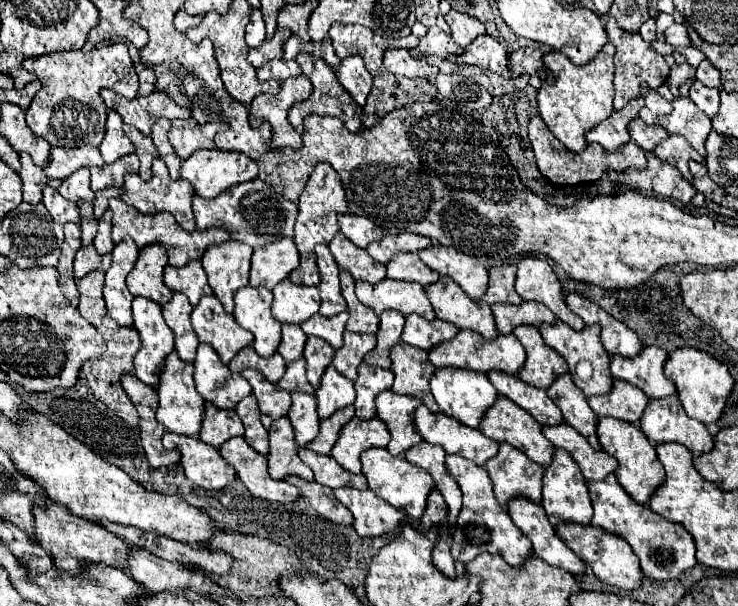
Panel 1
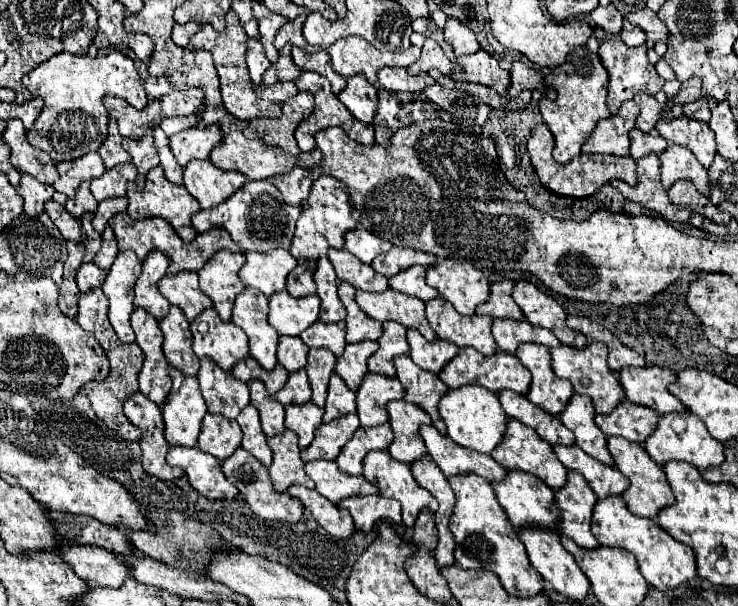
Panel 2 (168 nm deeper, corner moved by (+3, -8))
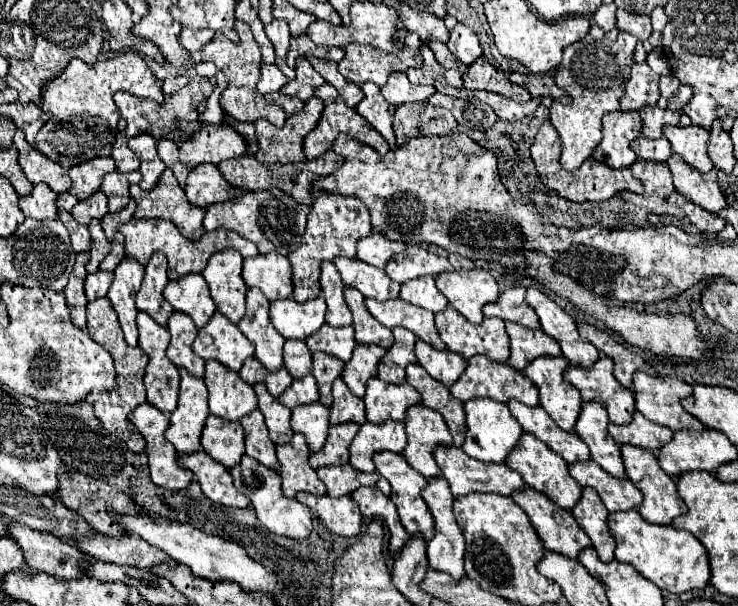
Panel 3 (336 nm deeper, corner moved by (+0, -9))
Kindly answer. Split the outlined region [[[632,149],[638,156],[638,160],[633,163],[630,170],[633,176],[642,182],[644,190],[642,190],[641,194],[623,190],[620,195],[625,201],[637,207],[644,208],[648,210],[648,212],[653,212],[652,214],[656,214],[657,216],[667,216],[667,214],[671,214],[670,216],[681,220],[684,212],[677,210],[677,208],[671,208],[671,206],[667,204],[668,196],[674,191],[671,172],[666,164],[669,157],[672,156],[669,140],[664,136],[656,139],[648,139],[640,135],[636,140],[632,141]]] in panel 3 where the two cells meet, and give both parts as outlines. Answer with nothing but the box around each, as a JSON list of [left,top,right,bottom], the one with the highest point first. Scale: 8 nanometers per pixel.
[[632,135,672,162],[620,159,683,220]]

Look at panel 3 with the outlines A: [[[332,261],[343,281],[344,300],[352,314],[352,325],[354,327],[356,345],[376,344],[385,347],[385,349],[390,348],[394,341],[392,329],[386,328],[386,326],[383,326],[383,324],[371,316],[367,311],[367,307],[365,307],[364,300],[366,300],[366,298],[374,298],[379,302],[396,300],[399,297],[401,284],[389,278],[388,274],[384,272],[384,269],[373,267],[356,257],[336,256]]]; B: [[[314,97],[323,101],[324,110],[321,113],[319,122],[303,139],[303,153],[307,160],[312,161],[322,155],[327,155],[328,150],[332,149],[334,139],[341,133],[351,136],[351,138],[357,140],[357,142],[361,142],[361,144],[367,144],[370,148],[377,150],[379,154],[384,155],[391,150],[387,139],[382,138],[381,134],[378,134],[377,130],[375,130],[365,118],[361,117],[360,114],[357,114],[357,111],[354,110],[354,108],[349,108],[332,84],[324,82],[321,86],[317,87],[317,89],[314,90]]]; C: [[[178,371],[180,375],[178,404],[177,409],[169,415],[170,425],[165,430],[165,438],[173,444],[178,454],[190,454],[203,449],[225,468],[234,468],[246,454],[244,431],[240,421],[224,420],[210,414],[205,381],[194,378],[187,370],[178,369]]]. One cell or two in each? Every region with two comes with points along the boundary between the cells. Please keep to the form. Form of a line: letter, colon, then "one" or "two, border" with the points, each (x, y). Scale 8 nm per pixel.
A: two, border (344, 285), (354, 287), (365, 298)
B: one
C: two, border (210, 414), (205, 419), (200, 433), (199, 441), (202, 448)

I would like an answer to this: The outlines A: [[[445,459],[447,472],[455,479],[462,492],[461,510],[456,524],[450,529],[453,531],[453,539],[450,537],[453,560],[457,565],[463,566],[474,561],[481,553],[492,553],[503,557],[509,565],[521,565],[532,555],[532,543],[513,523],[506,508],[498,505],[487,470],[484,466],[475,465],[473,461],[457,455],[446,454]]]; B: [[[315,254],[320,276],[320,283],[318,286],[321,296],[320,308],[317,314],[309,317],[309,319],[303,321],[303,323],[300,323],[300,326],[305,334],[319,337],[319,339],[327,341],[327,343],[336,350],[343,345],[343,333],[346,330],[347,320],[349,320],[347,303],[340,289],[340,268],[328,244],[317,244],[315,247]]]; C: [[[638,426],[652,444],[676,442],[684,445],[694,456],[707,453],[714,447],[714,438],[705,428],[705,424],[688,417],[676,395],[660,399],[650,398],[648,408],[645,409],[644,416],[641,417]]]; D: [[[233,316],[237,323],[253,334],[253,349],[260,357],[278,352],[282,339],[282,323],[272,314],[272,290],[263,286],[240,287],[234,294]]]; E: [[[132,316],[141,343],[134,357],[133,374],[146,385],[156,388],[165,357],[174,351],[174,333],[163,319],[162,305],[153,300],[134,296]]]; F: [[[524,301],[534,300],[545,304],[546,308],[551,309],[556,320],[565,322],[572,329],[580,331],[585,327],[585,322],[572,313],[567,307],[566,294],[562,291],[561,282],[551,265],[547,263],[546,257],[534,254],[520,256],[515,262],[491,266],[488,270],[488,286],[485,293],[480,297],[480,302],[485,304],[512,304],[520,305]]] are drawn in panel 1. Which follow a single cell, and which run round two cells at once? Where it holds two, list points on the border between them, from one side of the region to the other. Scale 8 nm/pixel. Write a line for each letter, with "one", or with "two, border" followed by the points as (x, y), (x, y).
A: one
B: two, border (347, 311), (343, 310), (333, 316), (324, 316), (318, 312)
C: one
D: one
E: one
F: two, border (515, 262), (513, 286), (524, 299)

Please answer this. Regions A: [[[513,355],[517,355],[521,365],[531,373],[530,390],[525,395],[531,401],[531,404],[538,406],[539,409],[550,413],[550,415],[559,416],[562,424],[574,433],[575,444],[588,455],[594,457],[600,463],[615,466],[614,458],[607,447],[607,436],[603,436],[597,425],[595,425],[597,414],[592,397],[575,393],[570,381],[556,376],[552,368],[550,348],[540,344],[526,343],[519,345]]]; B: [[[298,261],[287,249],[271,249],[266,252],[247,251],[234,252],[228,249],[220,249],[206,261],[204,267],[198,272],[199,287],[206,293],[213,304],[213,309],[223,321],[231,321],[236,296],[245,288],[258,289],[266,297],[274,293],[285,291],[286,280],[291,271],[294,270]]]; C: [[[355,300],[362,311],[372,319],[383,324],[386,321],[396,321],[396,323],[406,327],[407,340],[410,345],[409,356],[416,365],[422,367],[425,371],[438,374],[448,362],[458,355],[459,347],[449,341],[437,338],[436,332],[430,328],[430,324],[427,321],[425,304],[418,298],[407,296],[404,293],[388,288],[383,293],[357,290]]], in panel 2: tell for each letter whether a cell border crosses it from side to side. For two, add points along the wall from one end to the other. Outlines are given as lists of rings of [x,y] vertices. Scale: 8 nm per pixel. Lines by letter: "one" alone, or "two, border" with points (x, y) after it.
A: two, border (575, 393), (566, 404), (559, 415)
B: two, border (244, 253), (244, 261), (238, 275), (245, 287)
C: two, border (407, 329), (415, 328), (430, 341), (436, 338)

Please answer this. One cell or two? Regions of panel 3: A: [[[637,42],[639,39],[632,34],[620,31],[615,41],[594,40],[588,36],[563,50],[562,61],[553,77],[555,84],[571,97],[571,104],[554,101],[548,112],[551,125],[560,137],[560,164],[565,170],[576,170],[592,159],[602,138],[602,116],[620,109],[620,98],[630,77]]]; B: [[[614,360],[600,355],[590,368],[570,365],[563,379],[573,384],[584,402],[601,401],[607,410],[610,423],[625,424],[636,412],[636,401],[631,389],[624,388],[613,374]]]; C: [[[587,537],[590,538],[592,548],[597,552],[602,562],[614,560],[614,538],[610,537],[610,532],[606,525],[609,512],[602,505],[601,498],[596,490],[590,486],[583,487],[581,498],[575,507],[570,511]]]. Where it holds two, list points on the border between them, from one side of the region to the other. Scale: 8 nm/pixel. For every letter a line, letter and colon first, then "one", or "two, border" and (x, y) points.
A: one
B: one
C: one

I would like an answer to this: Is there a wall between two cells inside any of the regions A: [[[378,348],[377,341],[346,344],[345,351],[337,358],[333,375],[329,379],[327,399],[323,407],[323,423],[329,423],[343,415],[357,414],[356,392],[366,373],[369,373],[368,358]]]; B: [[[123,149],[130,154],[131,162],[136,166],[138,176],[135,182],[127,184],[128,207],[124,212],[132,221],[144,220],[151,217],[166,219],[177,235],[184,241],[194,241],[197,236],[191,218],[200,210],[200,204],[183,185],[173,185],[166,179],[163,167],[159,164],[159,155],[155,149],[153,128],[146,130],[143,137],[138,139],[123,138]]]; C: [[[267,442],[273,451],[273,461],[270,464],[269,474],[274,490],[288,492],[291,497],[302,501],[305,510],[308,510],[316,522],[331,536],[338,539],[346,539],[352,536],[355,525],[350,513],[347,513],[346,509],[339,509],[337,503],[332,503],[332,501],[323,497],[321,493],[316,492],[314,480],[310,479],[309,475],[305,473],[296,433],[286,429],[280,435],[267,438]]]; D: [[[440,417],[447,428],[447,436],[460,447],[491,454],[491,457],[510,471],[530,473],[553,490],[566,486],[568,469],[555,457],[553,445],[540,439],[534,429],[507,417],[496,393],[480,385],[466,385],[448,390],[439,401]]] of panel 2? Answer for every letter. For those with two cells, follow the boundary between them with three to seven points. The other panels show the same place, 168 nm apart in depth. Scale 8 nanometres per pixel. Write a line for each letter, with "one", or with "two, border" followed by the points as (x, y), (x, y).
A: two, border (333, 374), (337, 374), (355, 392)
B: two, border (159, 164), (146, 174), (141, 189), (136, 186), (135, 182)
C: two, border (314, 488), (301, 484), (292, 484), (287, 491)
D: two, border (509, 418), (502, 440), (491, 451), (491, 454)

